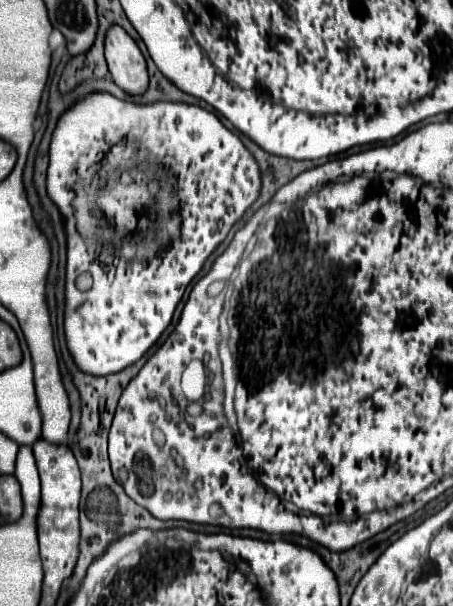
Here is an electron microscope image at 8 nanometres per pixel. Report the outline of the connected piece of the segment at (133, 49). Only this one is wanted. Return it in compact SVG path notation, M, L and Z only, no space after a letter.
M118 25L106 35L106 61L112 81L128 95L144 95L148 89L148 71L144 55L134 39Z

